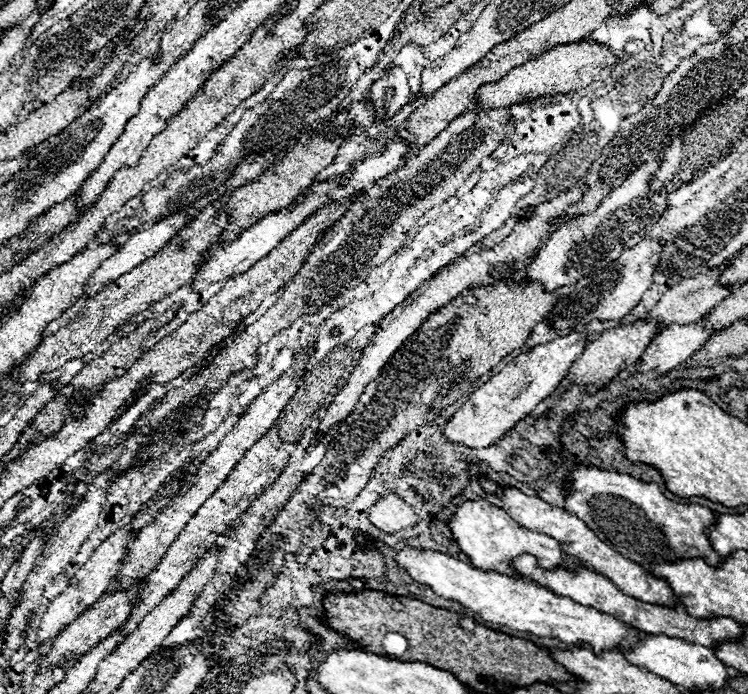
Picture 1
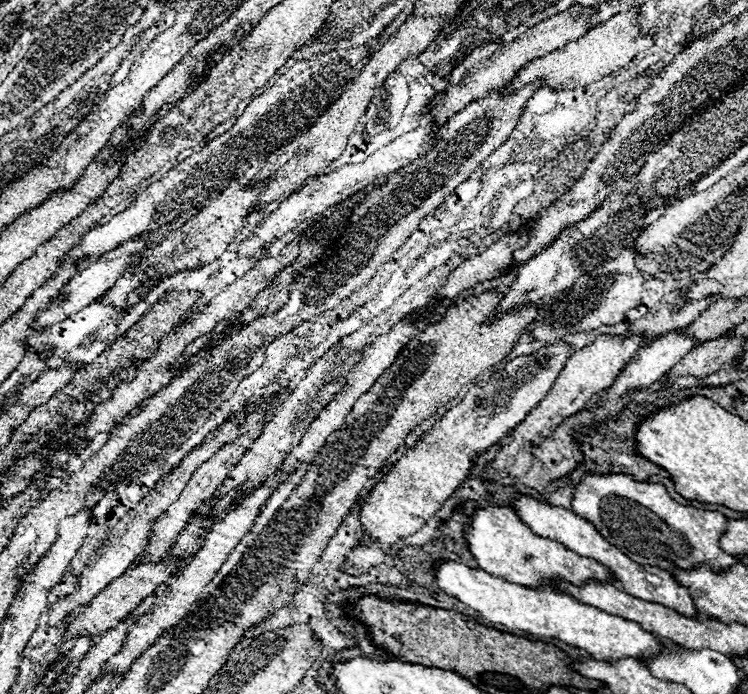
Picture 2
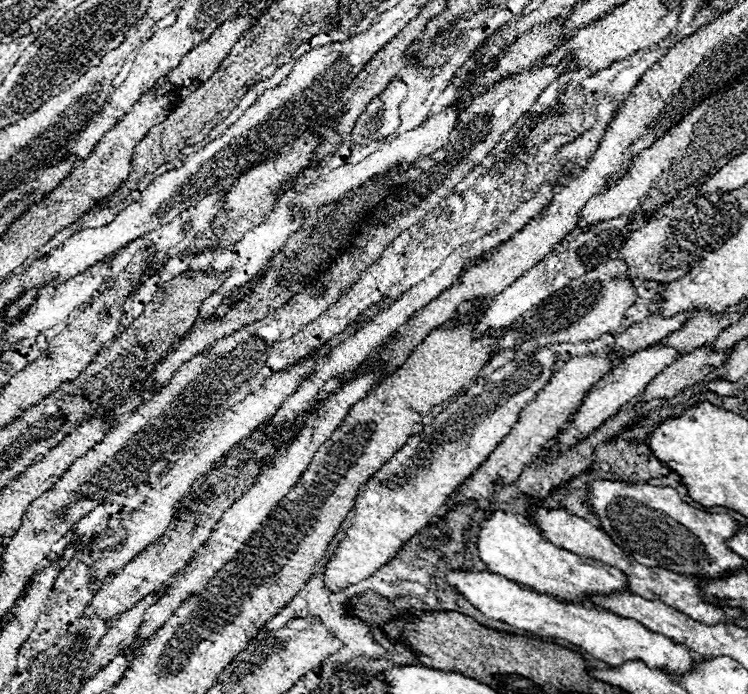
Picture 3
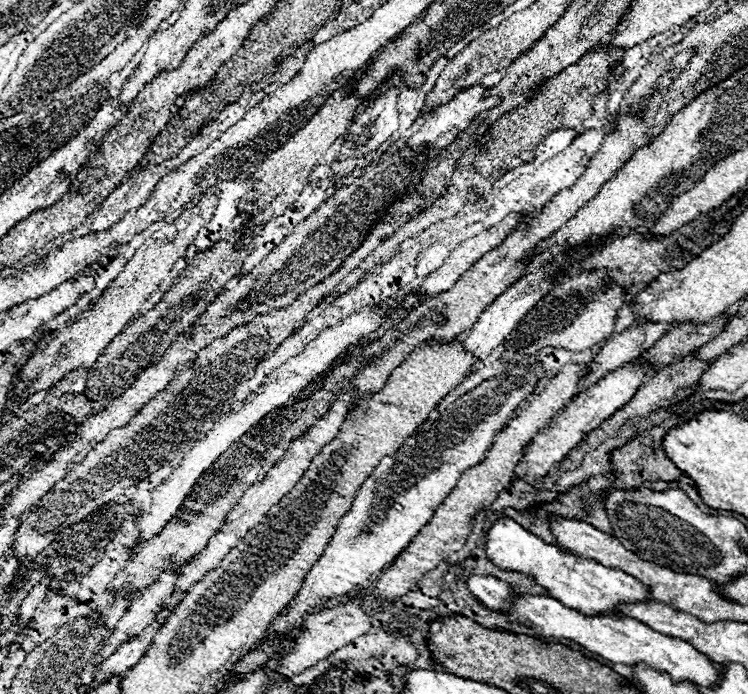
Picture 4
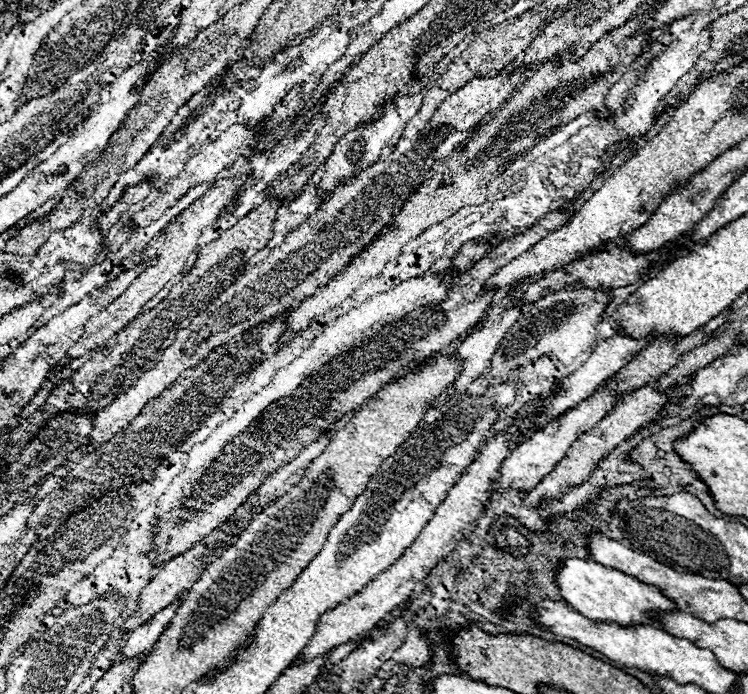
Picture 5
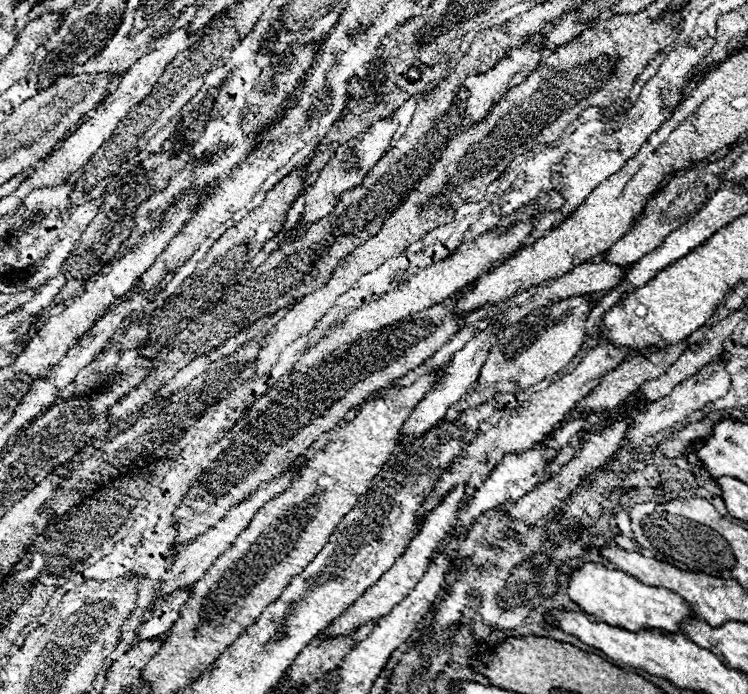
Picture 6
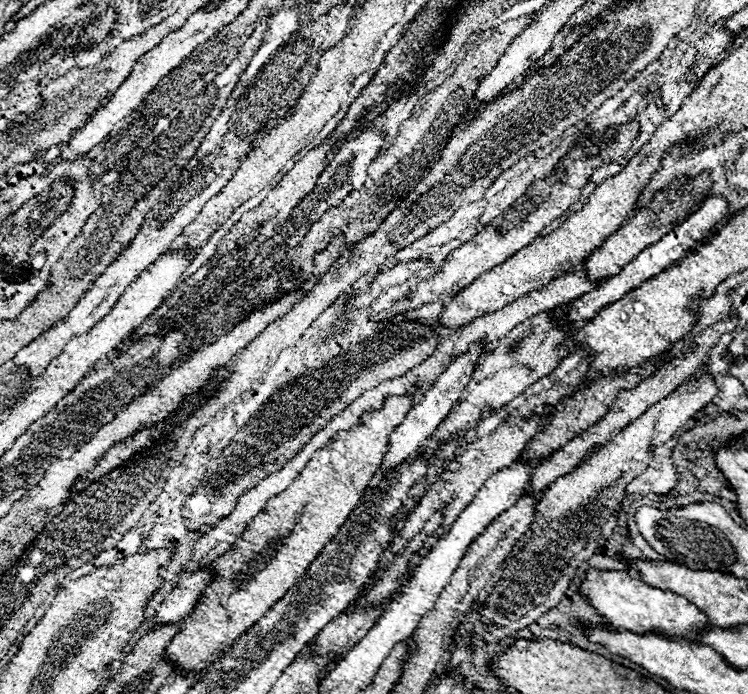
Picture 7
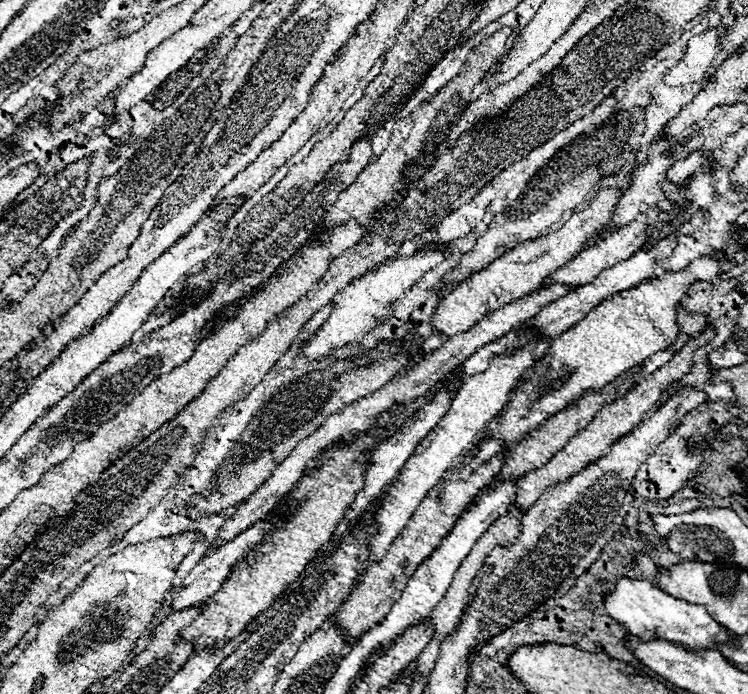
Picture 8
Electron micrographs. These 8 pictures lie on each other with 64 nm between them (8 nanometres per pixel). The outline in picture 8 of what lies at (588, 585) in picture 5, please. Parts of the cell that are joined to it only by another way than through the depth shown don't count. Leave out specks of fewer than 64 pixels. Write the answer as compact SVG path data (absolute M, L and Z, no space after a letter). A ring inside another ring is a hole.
M620 576L614 584L614 588L604 596L604 608L610 618L620 622L630 630L630 634L640 636L644 640L650 638L664 638L672 640L674 644L688 646L694 650L702 648L716 648L718 642L728 642L732 632L724 626L716 624L706 608L698 604L690 604L686 600L674 598L660 588L652 586L648 580L630 580L626 576Z

